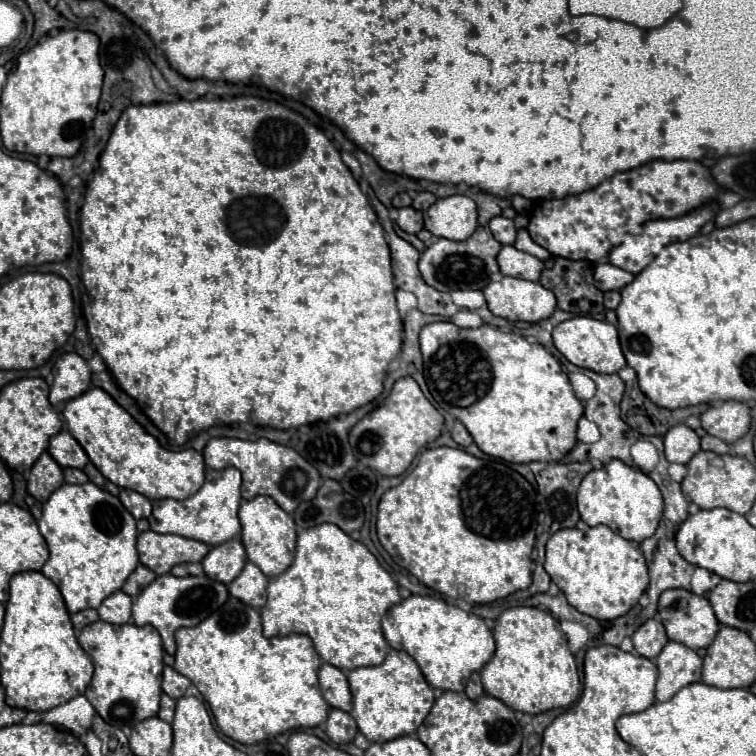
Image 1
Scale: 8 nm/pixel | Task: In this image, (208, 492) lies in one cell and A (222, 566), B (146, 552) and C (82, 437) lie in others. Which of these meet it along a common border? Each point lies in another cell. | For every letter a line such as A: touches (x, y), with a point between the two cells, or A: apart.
A: touches (224, 541)
B: touches (180, 535)
C: touches (187, 497)

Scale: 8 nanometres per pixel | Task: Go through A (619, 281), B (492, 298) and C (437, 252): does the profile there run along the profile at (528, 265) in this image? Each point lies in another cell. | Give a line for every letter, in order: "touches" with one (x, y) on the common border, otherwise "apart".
A: apart
B: touches (521, 278)
C: touches (496, 258)

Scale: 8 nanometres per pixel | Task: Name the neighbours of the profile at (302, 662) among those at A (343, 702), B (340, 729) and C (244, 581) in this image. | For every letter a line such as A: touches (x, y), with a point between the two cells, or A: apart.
A: touches (320, 688)
B: touches (328, 715)
C: touches (244, 602)

